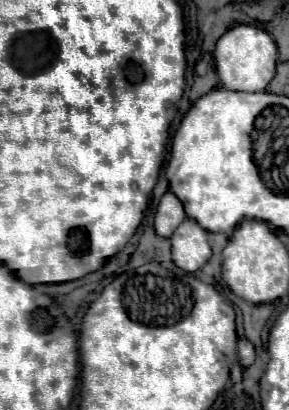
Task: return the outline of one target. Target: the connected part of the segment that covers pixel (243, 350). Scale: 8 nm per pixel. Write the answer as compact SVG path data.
M245 338L239 340L239 364L241 366L251 366L255 362L256 353L253 344Z

